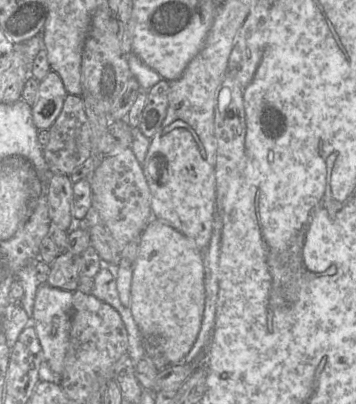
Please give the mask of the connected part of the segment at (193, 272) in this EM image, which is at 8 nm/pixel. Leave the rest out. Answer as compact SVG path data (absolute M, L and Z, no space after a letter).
M154 217L140 235L131 291L130 310L147 343L163 345L169 364L181 362L199 333L205 302L203 251L169 224Z

